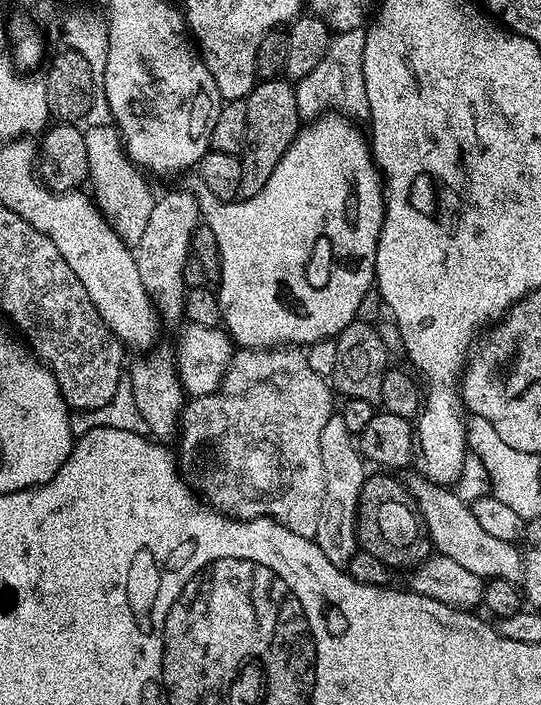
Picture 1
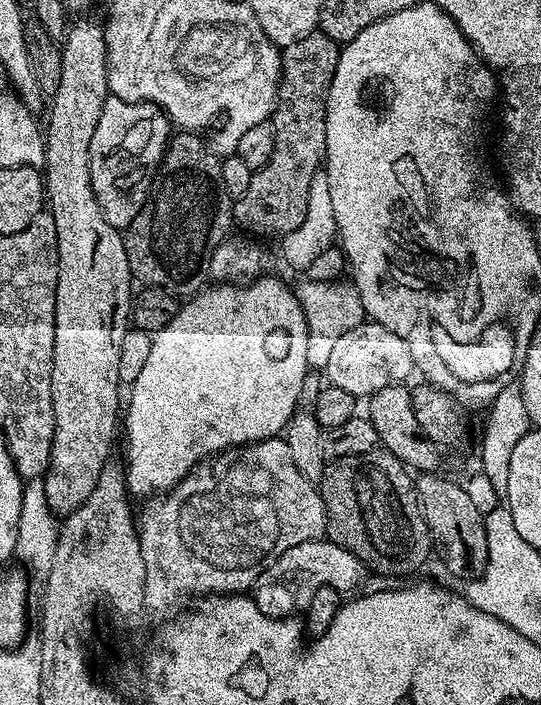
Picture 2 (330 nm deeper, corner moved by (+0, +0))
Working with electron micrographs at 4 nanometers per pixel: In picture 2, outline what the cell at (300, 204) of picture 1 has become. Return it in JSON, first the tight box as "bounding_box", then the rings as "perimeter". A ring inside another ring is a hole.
{"bounding_box":[122,274,309,497],"perimeter":[[[275,274],[259,275],[244,283],[217,283],[195,293],[187,302],[179,305],[177,314],[165,328],[152,336],[150,355],[142,374],[130,385],[132,397],[127,397],[126,411],[122,416],[122,440],[124,436],[124,456],[128,464],[124,468],[124,479],[133,497],[151,497],[153,494],[167,494],[177,484],[187,478],[196,465],[233,447],[256,444],[259,440],[279,437],[288,427],[288,421],[298,410],[298,394],[301,393],[302,380],[309,372],[308,366],[308,327],[300,299],[296,297],[293,285],[279,280]]]}

